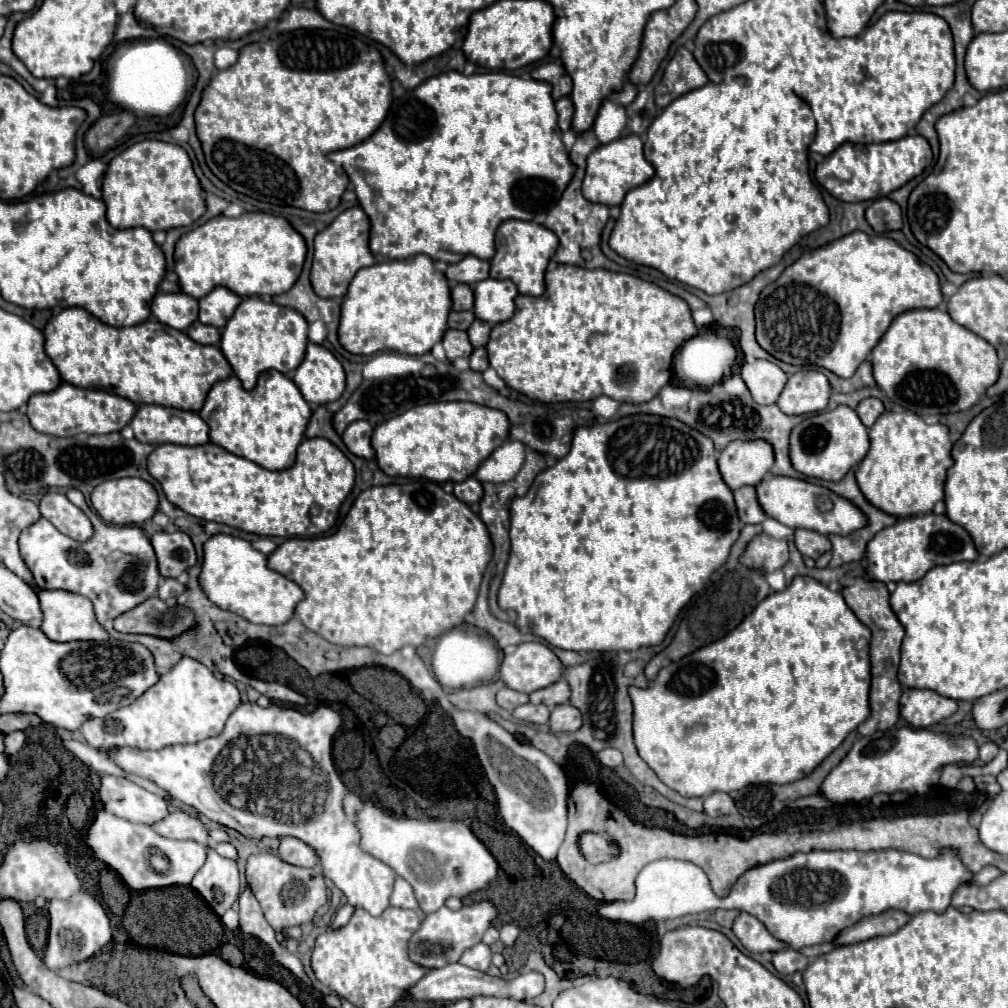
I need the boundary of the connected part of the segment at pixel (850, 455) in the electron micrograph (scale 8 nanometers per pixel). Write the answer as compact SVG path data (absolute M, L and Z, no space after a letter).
M838 405L832 411L806 417L790 433L790 461L792 467L806 475L824 481L840 481L856 463L868 453L868 429L862 425L858 413L848 405Z

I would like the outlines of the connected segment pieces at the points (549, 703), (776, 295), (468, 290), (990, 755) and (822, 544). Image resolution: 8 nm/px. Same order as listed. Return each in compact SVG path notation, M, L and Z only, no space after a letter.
M564 679L530 693L530 703L542 703L548 709L554 709L560 703L566 703L568 699L570 699L570 689L568 689L568 683Z
M852 231L816 251L804 253L774 283L764 287L754 307L756 341L764 351L784 363L824 367L838 377L852 377L898 313L922 307L932 309L940 301L940 283L928 265L922 265L910 251L888 237L870 237L862 231Z
M452 285L452 311L472 311L474 293L470 285Z
M992 741L984 743L984 745L980 747L980 761L982 761L982 763L992 761L992 759L998 755L998 751L1000 751L1000 747L998 747L996 743L992 743Z
M796 529L794 543L802 555L812 557L812 559L818 559L822 553L832 549L826 535L818 533L818 531L810 531L810 529Z

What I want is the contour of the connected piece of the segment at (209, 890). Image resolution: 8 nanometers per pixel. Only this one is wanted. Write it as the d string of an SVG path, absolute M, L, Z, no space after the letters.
M208 851L208 859L192 879L192 887L222 917L240 895L240 872L232 859Z

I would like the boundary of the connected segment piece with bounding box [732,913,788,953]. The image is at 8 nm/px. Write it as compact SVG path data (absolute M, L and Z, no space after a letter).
M740 913L732 925L734 935L740 939L740 943L750 951L750 953L764 953L764 951L780 951L786 949L788 945L774 939L768 929L752 915Z

